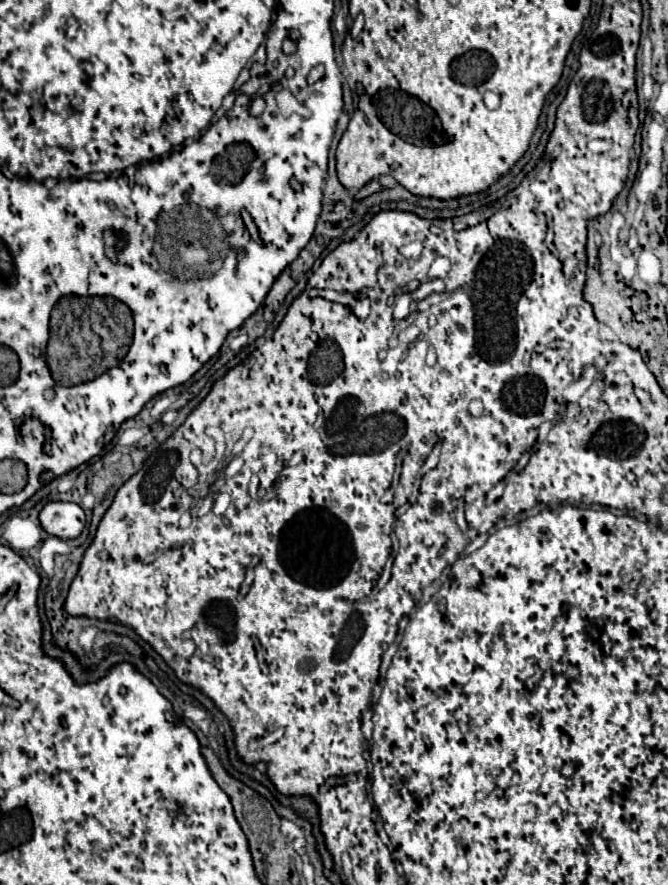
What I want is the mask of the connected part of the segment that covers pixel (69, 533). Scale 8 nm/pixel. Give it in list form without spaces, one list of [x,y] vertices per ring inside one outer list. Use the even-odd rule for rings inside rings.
[[[53,501],[39,513],[41,527],[59,539],[75,539],[85,527],[85,513],[77,503]]]

